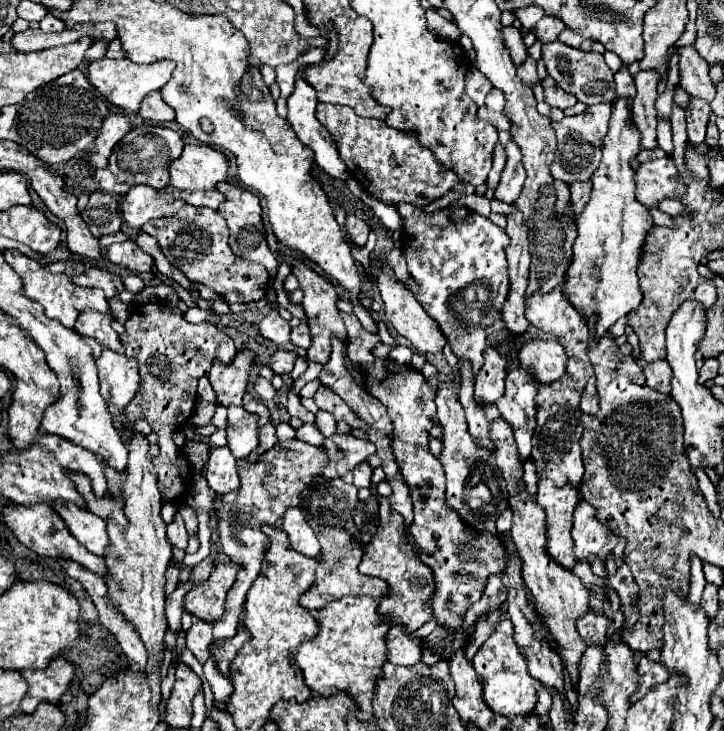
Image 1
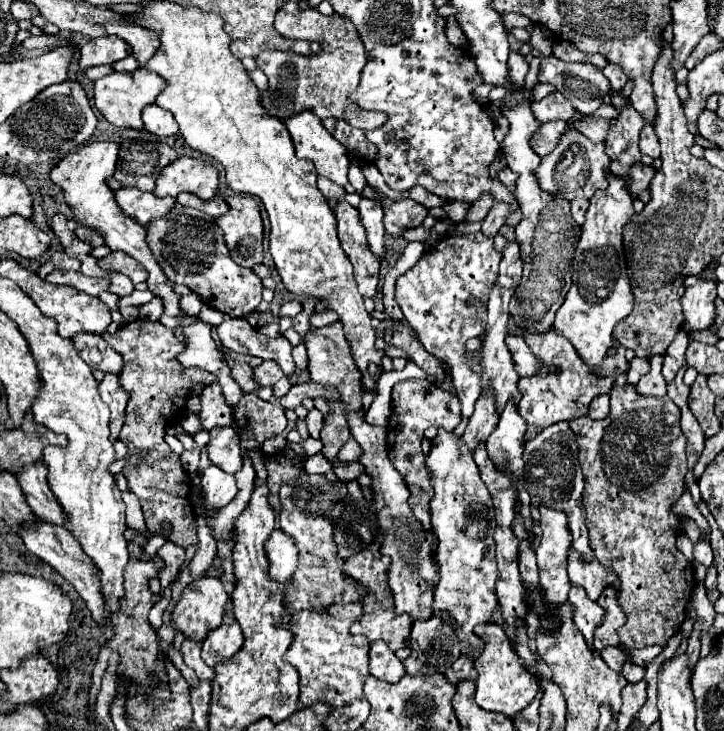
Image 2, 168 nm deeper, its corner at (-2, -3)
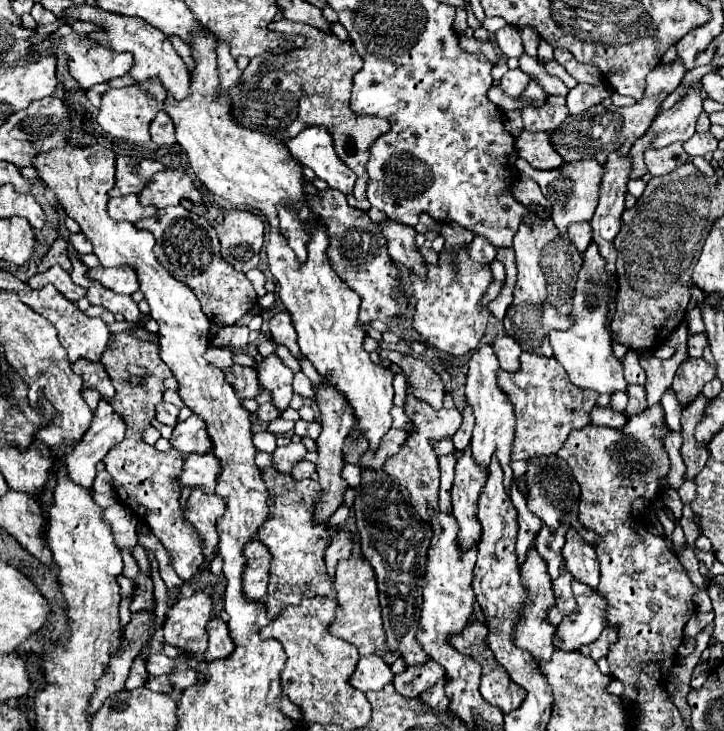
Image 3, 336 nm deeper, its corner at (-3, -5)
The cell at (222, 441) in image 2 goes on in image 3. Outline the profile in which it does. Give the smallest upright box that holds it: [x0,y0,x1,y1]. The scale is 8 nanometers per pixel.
[177,453,219,493]

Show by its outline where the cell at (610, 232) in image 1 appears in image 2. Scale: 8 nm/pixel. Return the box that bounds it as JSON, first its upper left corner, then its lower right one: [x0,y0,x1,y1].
[554,171,636,377]

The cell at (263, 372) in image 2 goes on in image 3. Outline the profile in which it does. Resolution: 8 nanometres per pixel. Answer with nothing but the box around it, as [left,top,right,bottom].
[223,365,261,399]

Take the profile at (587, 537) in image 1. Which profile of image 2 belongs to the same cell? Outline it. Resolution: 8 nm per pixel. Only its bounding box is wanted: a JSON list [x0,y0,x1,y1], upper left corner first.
[568,549,620,601]

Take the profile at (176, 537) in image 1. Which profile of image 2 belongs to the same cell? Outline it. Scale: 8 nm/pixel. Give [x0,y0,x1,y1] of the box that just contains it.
[158,541,184,591]

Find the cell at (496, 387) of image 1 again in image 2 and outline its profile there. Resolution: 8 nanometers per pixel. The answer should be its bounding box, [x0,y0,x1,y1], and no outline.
[462,389,498,451]

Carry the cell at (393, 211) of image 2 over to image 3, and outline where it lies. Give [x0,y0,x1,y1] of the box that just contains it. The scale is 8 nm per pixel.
[379,223,427,279]

